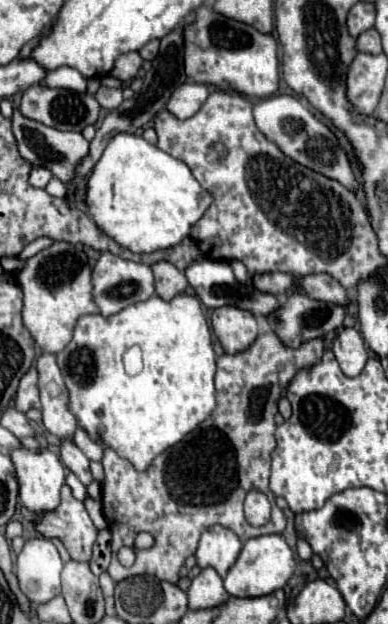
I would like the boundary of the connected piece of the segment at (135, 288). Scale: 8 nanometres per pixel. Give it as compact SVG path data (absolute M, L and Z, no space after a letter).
M109 251L101 253L101 257L97 259L97 263L93 267L93 295L97 299L97 307L99 307L101 315L113 315L121 309L125 309L127 305L149 299L155 293L153 283L155 283L153 271L149 265L121 259Z

